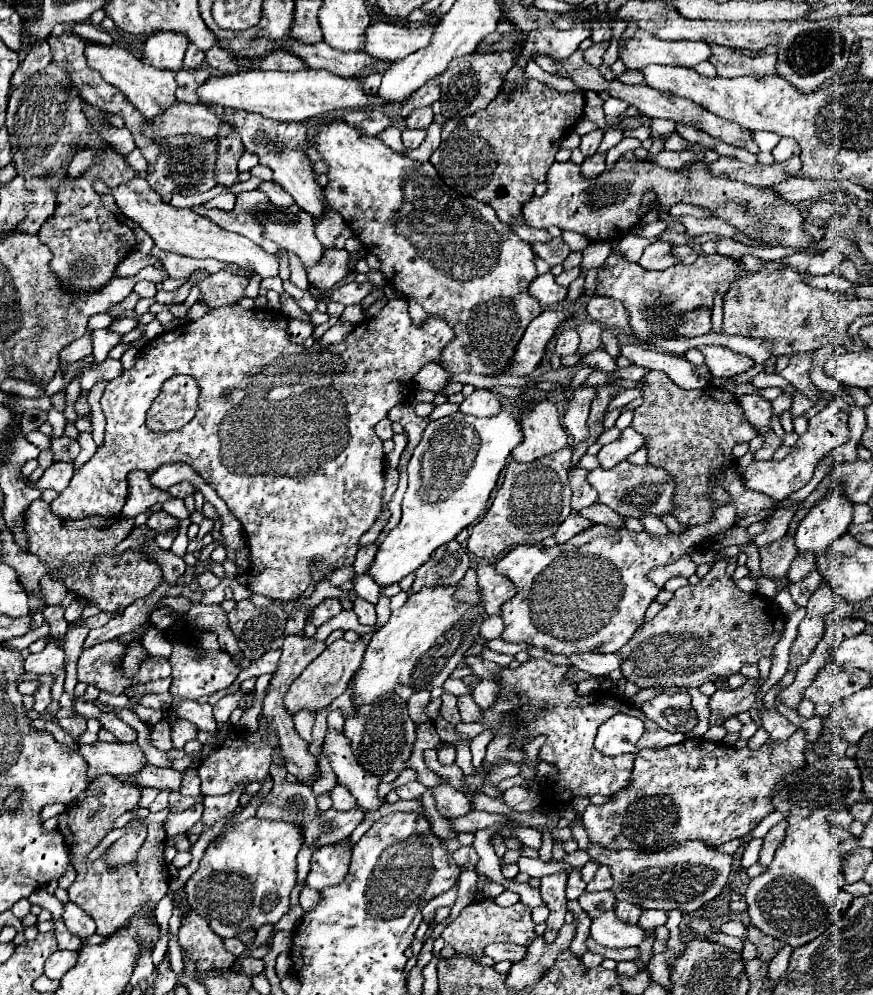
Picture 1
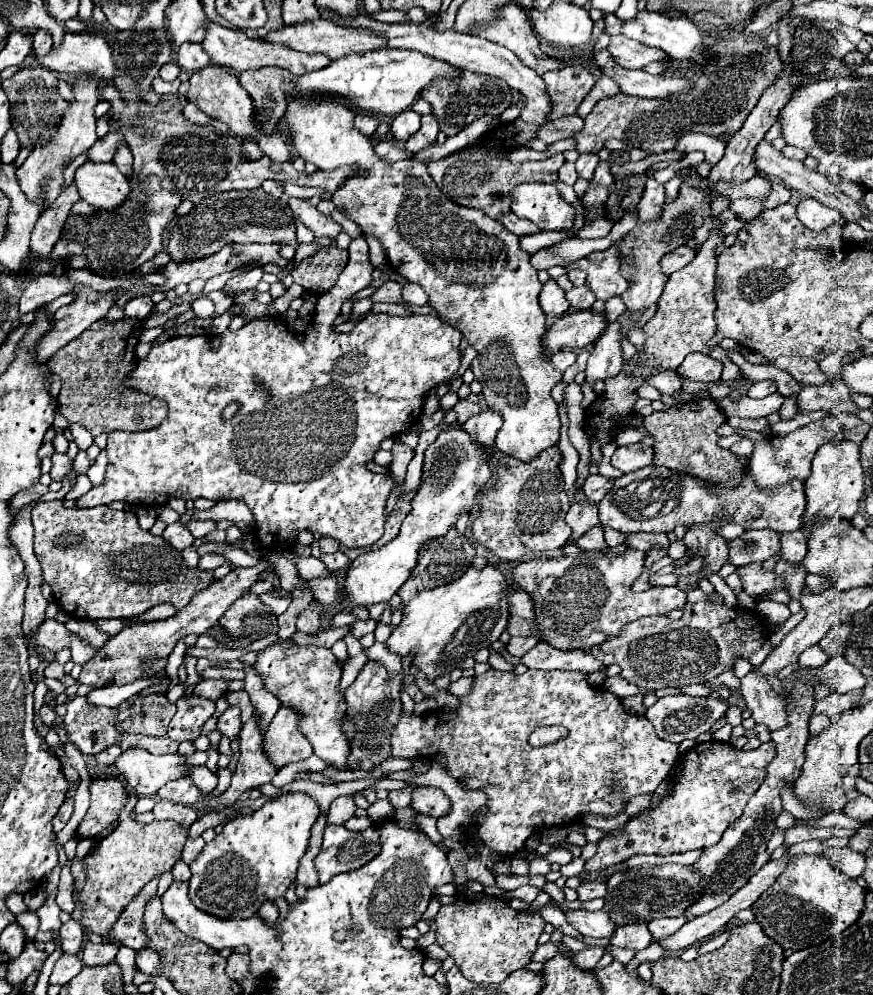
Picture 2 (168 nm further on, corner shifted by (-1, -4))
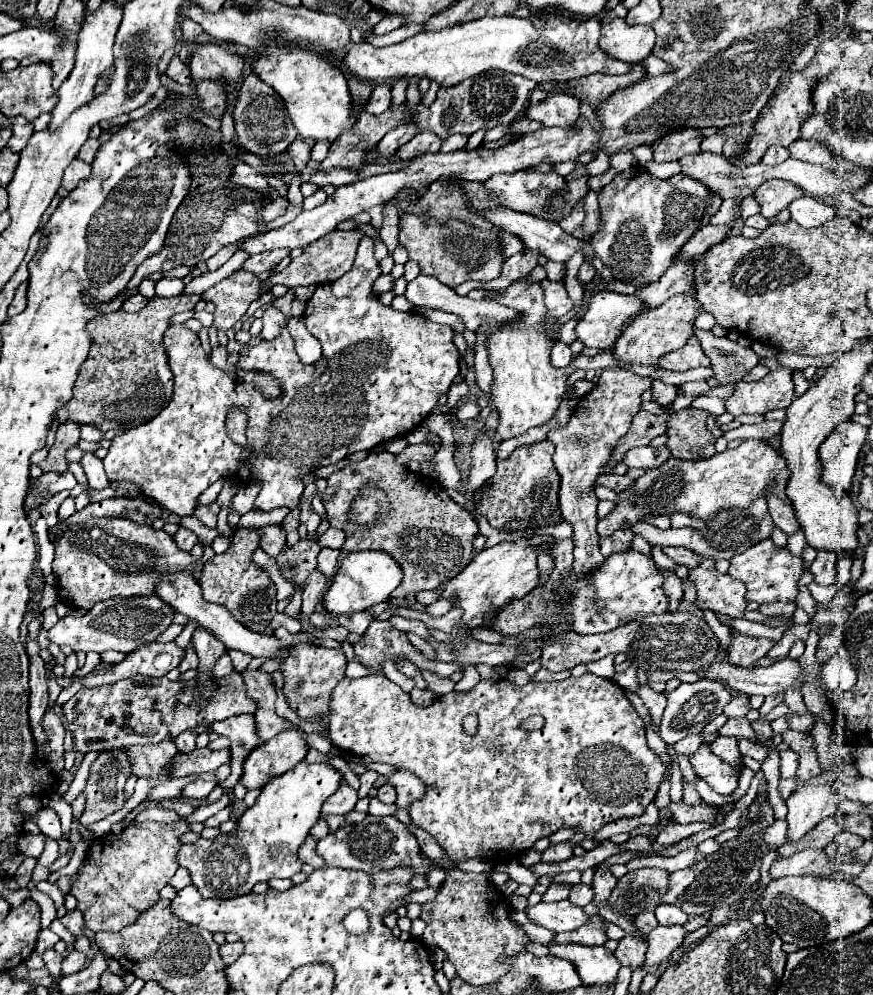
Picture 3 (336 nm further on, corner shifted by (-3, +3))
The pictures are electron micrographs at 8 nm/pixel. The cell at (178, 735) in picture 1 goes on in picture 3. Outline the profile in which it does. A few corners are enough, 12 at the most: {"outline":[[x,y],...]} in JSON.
{"outline":[[301,729],[255,747],[243,763],[243,785],[261,789],[271,775],[307,755]]}

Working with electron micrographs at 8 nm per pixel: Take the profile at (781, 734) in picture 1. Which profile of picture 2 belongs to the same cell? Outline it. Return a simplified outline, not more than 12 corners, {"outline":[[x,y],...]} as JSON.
{"outline":[[755,670],[739,692],[757,724],[789,724],[783,700]]}

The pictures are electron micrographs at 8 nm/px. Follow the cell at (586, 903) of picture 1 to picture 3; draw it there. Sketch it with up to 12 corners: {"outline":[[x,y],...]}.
{"outline":[[551,883],[542,901],[567,899],[569,883]]}

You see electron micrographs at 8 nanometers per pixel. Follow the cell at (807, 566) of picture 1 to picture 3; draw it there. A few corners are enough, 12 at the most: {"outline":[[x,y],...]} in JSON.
{"outline":[[767,497],[773,523],[787,535],[799,531],[791,503]]}

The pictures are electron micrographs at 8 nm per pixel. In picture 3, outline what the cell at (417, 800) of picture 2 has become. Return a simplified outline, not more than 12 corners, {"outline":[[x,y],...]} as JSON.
{"outline":[[397,771],[389,783],[397,789],[397,805],[409,809],[423,793],[413,773]]}

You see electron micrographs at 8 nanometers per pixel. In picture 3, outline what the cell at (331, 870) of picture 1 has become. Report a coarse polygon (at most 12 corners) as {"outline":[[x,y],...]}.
{"outline":[[367,815],[317,843],[329,867],[425,875],[415,835]]}

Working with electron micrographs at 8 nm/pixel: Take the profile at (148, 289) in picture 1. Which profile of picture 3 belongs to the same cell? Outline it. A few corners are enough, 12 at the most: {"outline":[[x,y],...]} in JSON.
{"outline":[[133,295],[123,303],[123,309],[135,313],[147,305],[143,295]]}

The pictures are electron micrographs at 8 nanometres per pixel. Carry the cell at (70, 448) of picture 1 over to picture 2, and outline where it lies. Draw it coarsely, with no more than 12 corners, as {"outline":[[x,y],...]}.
{"outline":[[53,454],[51,478],[63,480],[71,474],[67,454]]}

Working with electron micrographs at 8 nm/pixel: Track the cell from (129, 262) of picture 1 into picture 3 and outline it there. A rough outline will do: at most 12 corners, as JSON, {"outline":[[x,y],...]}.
{"outline":[[27,281],[17,287],[9,305],[9,317],[19,315],[27,305]]}

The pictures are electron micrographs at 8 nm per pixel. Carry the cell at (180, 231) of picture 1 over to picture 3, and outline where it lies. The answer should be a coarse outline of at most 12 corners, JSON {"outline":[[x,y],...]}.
{"outline":[[75,159],[65,171],[63,187],[73,191],[91,175],[91,165]]}

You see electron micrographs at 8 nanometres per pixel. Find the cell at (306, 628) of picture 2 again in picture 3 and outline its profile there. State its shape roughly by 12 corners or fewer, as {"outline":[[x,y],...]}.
{"outline":[[311,573],[303,589],[305,615],[311,615],[323,599],[327,579]]}

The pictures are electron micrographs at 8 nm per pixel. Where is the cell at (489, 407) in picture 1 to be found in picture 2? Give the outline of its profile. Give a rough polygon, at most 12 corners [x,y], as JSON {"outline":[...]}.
{"outline":[[495,412],[471,416],[463,430],[485,450],[501,430]]}

